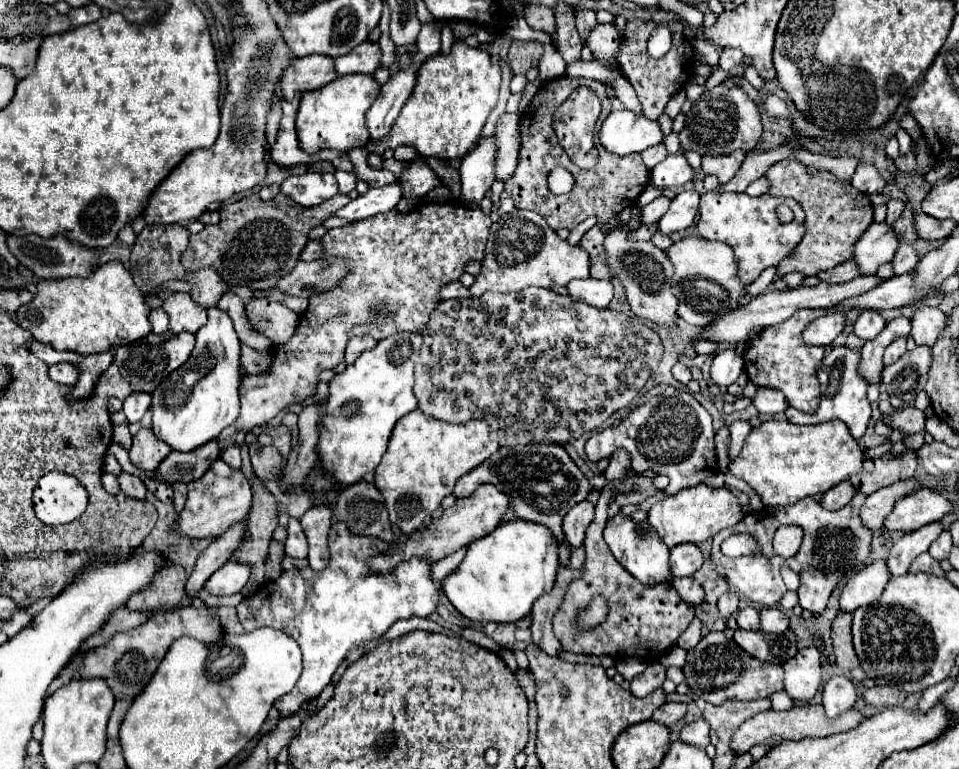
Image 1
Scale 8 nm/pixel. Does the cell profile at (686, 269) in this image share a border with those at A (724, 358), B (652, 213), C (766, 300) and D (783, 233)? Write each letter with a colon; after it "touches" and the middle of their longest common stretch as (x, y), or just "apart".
A: apart
B: apart
C: touches (724, 314)
D: touches (732, 251)

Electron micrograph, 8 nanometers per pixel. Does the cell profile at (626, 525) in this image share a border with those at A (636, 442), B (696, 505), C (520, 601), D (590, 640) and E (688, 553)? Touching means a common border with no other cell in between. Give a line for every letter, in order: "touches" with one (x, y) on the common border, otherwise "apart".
A: apart
B: touches (658, 535)
C: apart
D: touches (622, 565)
E: touches (669, 564)

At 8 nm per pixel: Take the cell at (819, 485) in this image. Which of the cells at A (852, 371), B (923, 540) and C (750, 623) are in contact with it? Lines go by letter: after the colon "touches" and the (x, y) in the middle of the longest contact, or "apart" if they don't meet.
A: touches (825, 421)
B: apart
C: apart

